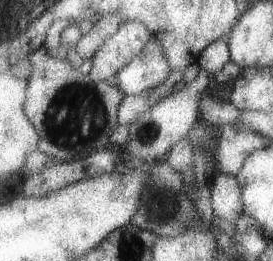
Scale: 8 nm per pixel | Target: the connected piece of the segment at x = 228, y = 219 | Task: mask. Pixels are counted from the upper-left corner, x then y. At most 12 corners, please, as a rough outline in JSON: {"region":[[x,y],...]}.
{"region":[[217,174],[213,208],[230,235],[244,213],[236,174]]}

